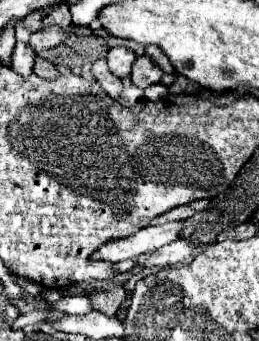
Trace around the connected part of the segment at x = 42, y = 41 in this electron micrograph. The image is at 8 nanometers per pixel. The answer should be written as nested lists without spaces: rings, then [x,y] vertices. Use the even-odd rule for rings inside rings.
[[[70,24],[66,28],[60,28],[60,26],[48,26],[44,30],[38,30],[36,34],[32,34],[30,42],[32,42],[32,50],[36,50],[36,54],[44,52],[44,50],[50,50],[54,46],[58,46],[62,40],[66,40],[70,34],[76,32],[76,24]]]

